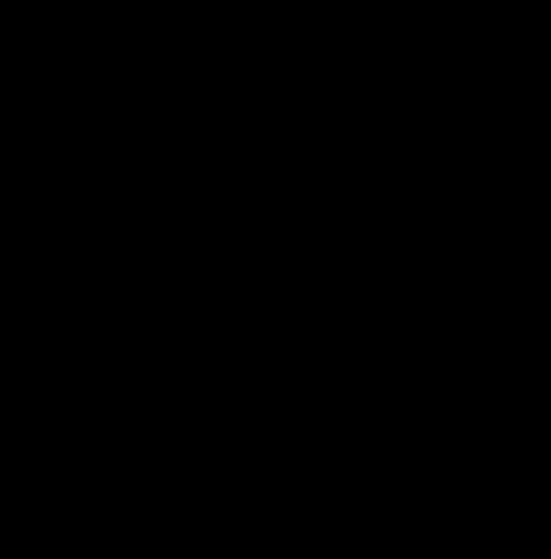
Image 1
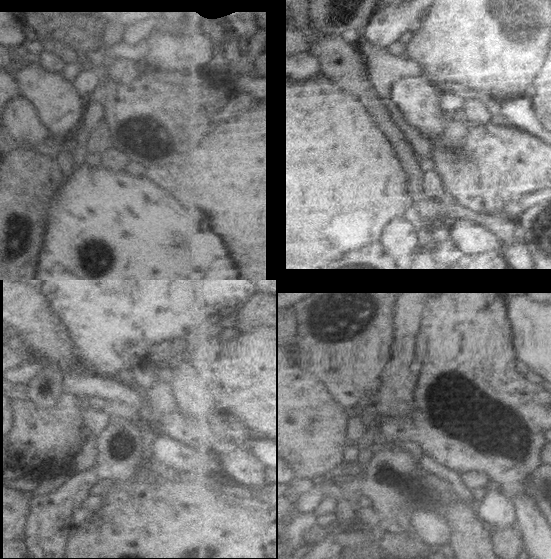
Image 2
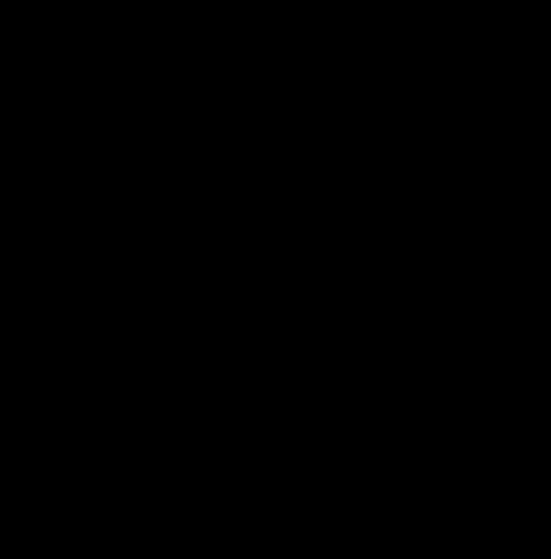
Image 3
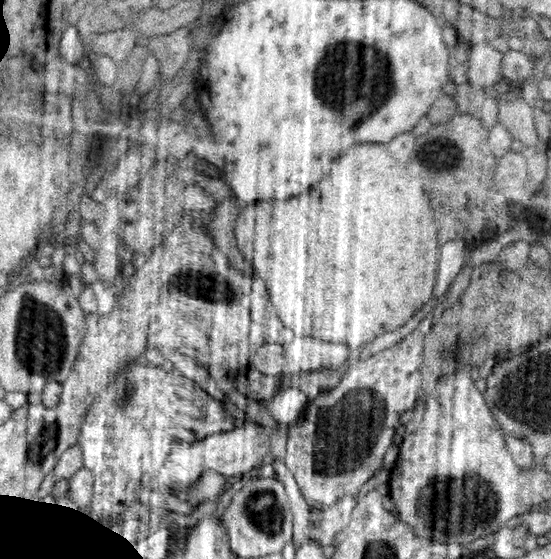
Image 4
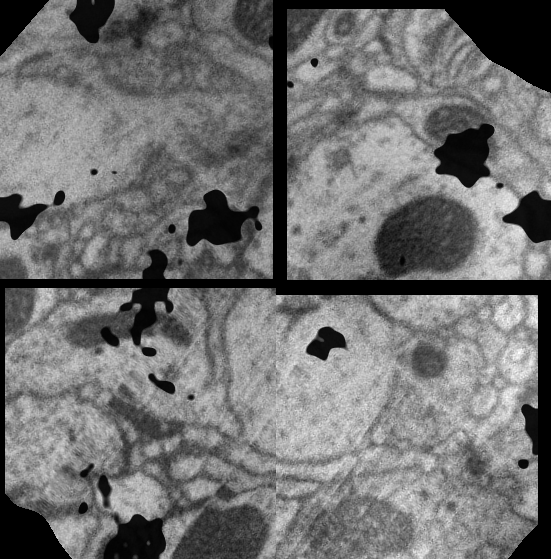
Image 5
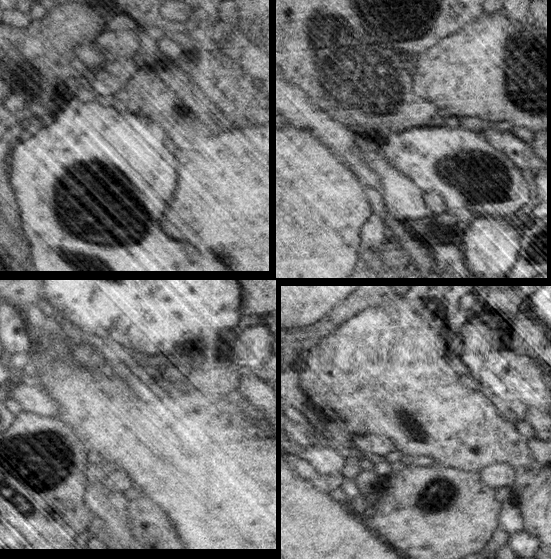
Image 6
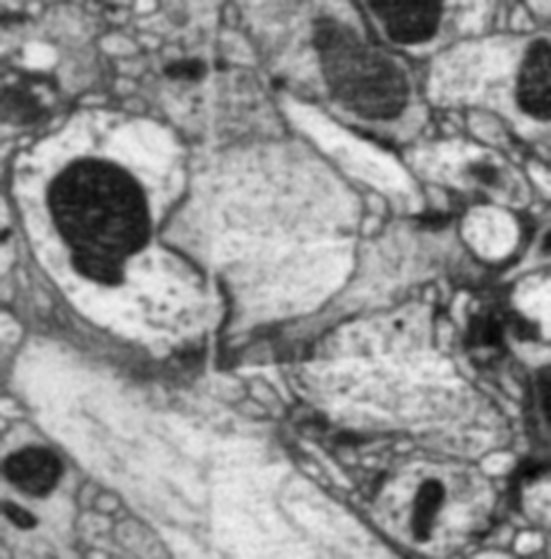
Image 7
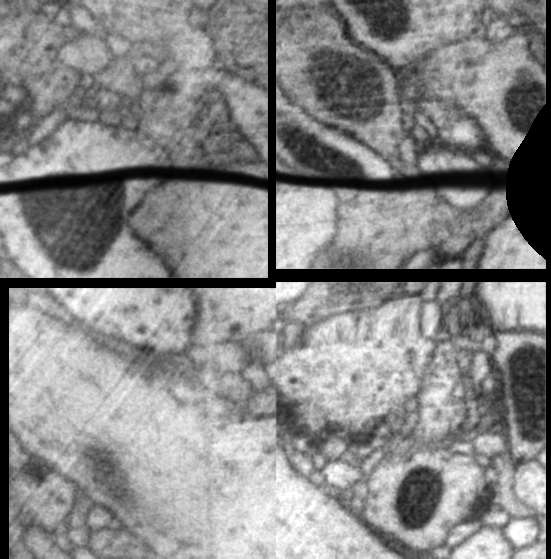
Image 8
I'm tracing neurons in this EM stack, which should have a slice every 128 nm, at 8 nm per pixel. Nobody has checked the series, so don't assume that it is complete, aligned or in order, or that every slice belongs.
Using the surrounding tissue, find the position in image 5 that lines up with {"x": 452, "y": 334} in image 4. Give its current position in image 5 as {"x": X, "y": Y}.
{"x": 347, "y": 514}

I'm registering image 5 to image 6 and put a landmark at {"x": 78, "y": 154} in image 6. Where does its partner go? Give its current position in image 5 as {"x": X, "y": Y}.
{"x": 490, "y": 254}

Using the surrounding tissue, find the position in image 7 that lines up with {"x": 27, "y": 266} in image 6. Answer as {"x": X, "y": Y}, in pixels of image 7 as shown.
{"x": 34, "y": 275}

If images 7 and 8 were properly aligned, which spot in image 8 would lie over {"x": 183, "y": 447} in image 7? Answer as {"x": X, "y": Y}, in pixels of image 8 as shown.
{"x": 184, "y": 451}

